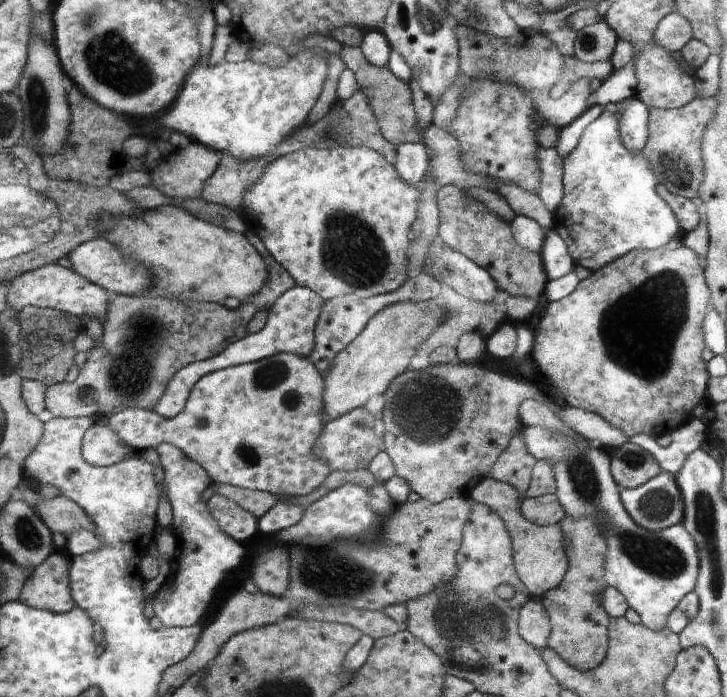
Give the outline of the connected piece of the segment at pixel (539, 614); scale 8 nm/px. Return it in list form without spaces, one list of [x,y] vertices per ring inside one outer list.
[[[531,598],[521,608],[520,633],[530,645],[538,650],[550,648],[551,622],[540,598]]]

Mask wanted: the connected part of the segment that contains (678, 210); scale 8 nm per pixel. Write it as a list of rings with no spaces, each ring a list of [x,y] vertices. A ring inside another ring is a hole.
[[[661,182],[657,186],[657,193],[674,213],[682,233],[693,230],[702,219],[702,208],[697,201],[668,192]]]

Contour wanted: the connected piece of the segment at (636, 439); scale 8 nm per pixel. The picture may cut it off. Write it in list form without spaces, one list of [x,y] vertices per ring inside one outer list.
[[[694,417],[685,427],[678,427],[676,432],[670,434],[671,441],[662,444],[658,438],[649,434],[637,434],[631,436],[629,441],[635,445],[641,445],[653,457],[660,468],[676,476],[682,468],[687,456],[704,441],[706,426],[699,418]]]

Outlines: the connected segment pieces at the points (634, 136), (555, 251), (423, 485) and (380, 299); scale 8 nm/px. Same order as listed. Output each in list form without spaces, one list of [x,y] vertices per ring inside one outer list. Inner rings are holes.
[[[629,100],[622,114],[622,141],[634,149],[643,149],[648,140],[648,107],[640,100]]]
[[[556,230],[546,232],[540,253],[548,280],[560,278],[576,266],[566,240]]]
[[[460,360],[454,363],[442,364],[434,363],[422,370],[406,369],[396,379],[392,380],[389,384],[388,390],[385,393],[385,407],[382,410],[380,421],[385,427],[385,453],[389,456],[395,468],[395,476],[399,476],[402,480],[406,481],[412,491],[420,494],[422,499],[431,501],[433,503],[441,503],[443,500],[452,497],[468,497],[472,488],[477,486],[482,479],[491,476],[491,472],[496,466],[496,462],[505,452],[505,448],[509,446],[510,439],[513,438],[514,428],[521,426],[520,422],[520,406],[525,399],[533,399],[538,396],[538,392],[542,392],[536,384],[530,382],[520,382],[516,380],[516,375],[508,378],[507,375],[484,369],[480,364],[471,365],[470,363],[463,363]]]
[[[345,294],[337,296],[336,299],[325,301],[324,310],[322,310],[320,320],[316,326],[316,346],[313,348],[310,360],[319,370],[325,371],[336,359],[336,356],[361,334],[369,320],[387,304],[390,304],[389,300],[390,297],[387,295],[362,298],[355,294]]]

